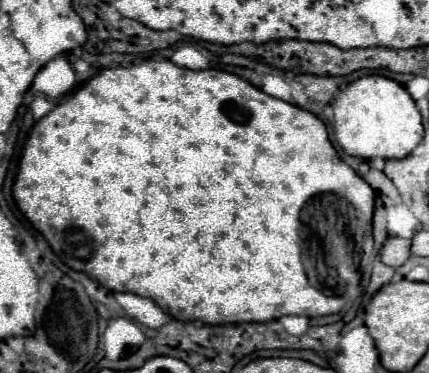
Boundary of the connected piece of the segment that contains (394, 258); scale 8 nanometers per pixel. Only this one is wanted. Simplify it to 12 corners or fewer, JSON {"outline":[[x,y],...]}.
{"outline":[[398,236],[388,238],[382,262],[402,266],[412,254],[412,242]]}

